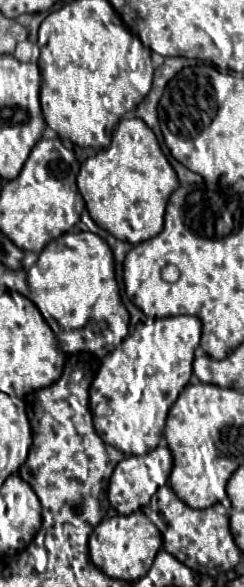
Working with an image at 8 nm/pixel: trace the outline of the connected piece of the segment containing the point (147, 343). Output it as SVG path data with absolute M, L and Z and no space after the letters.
M192 315L164 317L154 321L140 321L134 331L102 359L96 379L92 381L89 404L96 433L104 443L116 447L124 455L146 455L162 439L166 415L176 401L178 393L188 385L192 375L194 349L200 343L200 319Z

